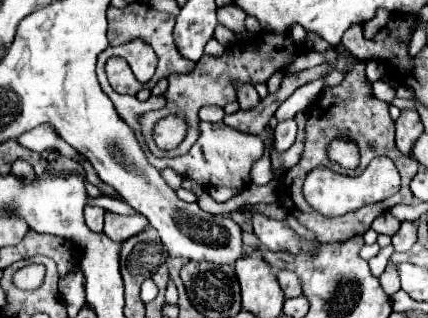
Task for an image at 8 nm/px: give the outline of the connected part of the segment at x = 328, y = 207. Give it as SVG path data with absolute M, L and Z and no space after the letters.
M385 156L373 158L369 162L369 166L363 170L363 174L359 174L359 176L337 174L325 166L319 166L315 170L311 170L303 180L303 196L305 196L307 204L313 206L313 210L317 210L325 218L343 216L365 204L385 200L385 198L393 196L397 190L399 190L399 172L393 166L393 160L385 158Z

